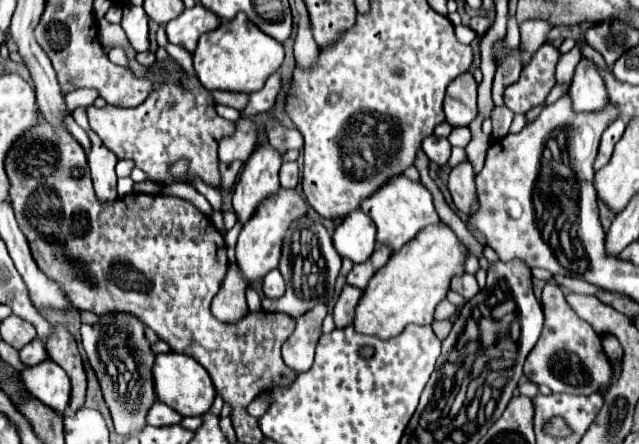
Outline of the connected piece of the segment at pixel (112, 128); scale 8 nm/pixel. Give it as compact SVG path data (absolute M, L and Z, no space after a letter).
M168 45L166 51L174 61L154 63L154 67L164 65L168 69L164 85L150 93L148 99L134 109L120 109L112 105L106 105L102 109L96 109L94 105L86 107L90 127L102 139L102 143L112 153L116 153L118 159L132 159L136 167L146 171L146 175L156 183L172 183L174 179L168 175L170 165L186 157L190 161L190 177L200 175L208 185L218 187L218 141L234 131L234 123L222 119L214 111L216 103L212 95L202 87L198 77L192 77L196 75L192 67L192 53L176 45Z

